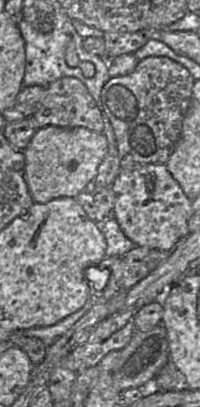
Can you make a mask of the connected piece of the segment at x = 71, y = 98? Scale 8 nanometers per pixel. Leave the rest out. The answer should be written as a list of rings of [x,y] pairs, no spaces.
[[[63,77],[50,83],[38,104],[38,109],[28,118],[32,118],[36,128],[58,126],[63,128],[85,127],[95,132],[103,133],[104,123],[101,111],[87,87],[75,77]]]

